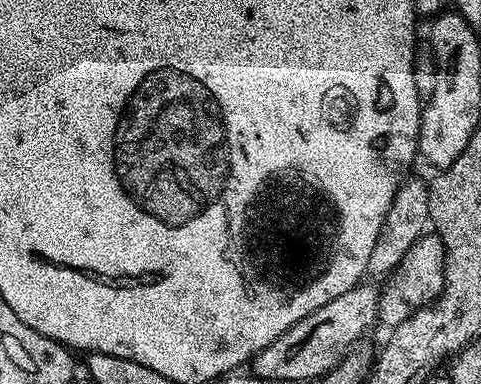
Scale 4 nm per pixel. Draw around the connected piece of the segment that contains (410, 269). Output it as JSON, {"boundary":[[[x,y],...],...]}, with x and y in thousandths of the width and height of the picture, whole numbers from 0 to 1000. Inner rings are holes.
{"boundary":[[[900,607],[875,612],[809,719],[811,740],[802,750],[796,745],[786,760],[786,841],[802,849],[802,857],[817,857],[848,836],[848,826],[857,826],[857,815],[865,815],[875,799],[894,797],[919,760],[925,719],[923,628],[915,628],[915,617]]]}

